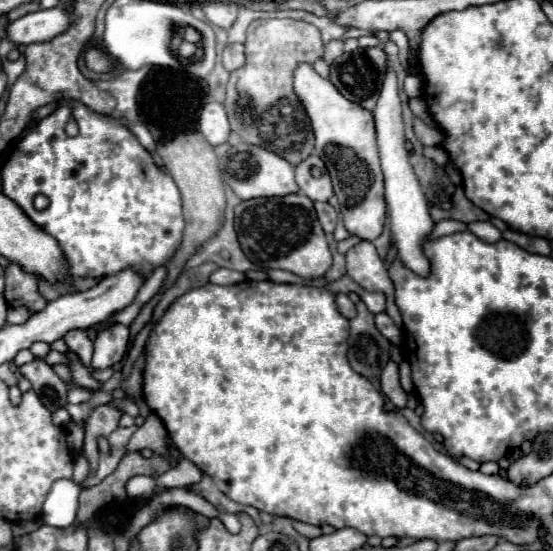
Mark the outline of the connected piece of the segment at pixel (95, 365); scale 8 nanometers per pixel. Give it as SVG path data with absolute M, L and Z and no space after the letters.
M117 323L107 331L101 331L95 341L95 353L91 369L107 369L119 363L129 349L129 327Z

